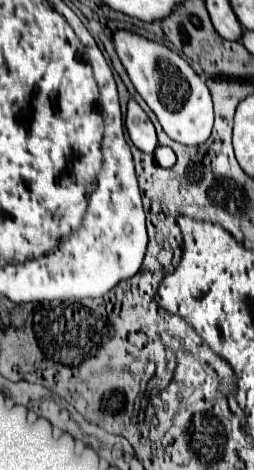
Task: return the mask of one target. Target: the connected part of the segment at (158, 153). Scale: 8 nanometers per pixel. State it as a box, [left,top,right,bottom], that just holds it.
[153,146,175,168]

